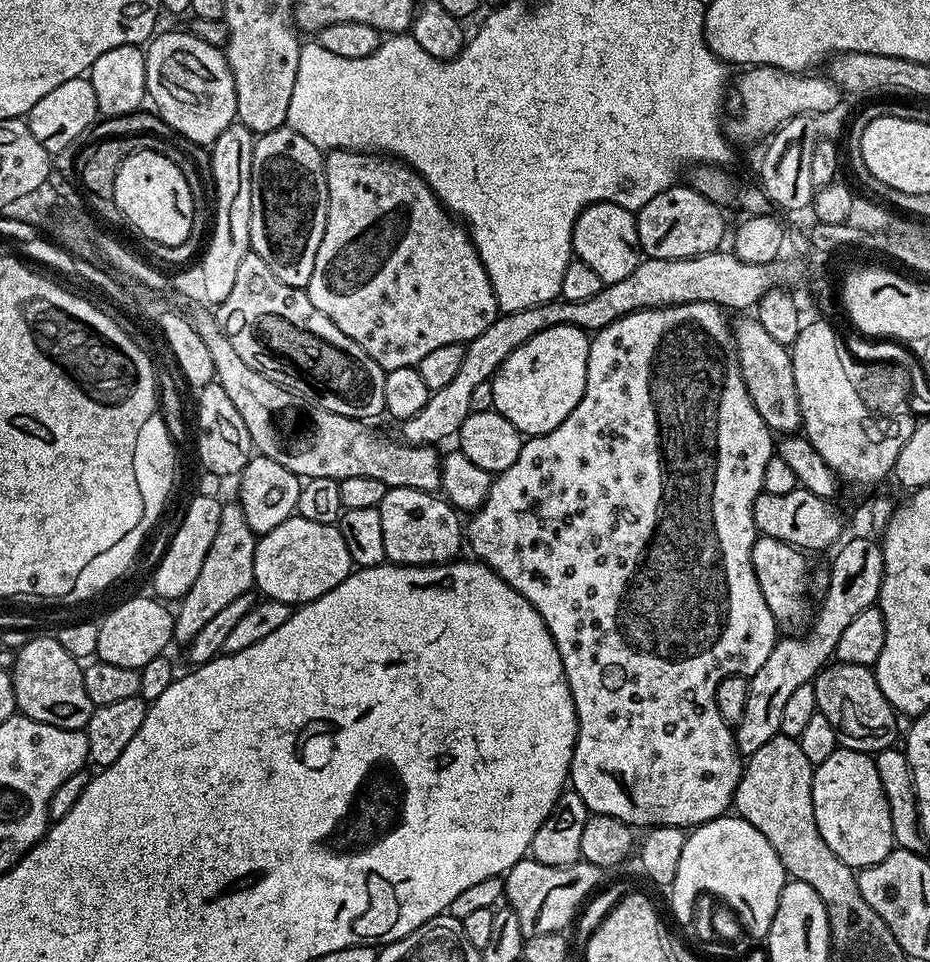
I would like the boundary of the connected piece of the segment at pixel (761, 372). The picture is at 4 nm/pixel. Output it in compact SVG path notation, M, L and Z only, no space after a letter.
M744 314L740 321L735 321L734 335L736 338L736 353L742 370L742 378L746 382L746 390L762 418L776 434L796 434L801 431L802 421L800 407L798 406L798 390L794 390L794 366L792 365L792 353L783 344L764 329L762 322L756 320L755 315Z

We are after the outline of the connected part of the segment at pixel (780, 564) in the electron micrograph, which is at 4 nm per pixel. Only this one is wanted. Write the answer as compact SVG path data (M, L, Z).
M757 535L752 547L752 565L762 598L766 598L766 606L770 606L770 614L774 614L777 629L784 634L799 633L810 624L810 565L804 561L804 556L801 549L769 536Z

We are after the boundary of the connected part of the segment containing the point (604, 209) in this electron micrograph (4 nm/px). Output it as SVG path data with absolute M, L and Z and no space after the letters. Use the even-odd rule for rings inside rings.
M614 202L586 206L582 214L578 214L571 234L575 259L586 262L586 266L594 269L605 285L622 282L622 278L627 278L640 265L642 253L638 242L638 226L634 213L628 208Z

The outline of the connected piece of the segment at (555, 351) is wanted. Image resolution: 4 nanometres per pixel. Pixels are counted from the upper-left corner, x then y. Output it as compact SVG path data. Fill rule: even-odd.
M559 324L550 326L530 338L510 358L500 363L500 369L492 377L490 383L494 390L493 409L502 418L506 418L525 437L541 436L566 422L566 418L578 406L582 394L586 390L586 366L588 365L588 346L590 336L583 328L576 328L573 324Z

